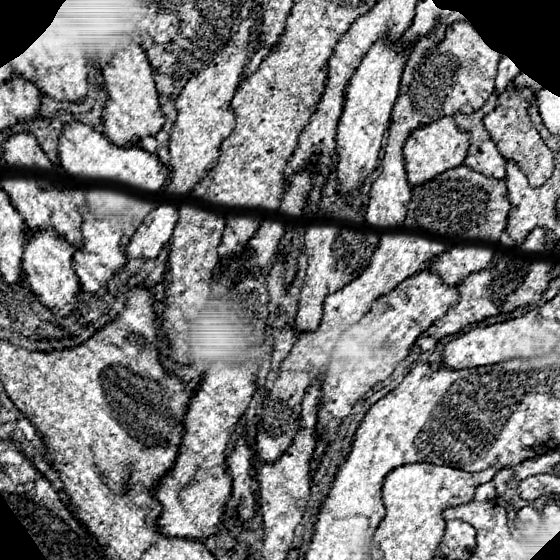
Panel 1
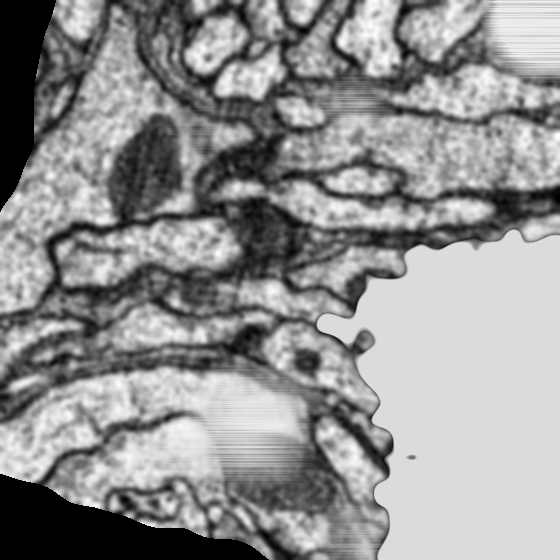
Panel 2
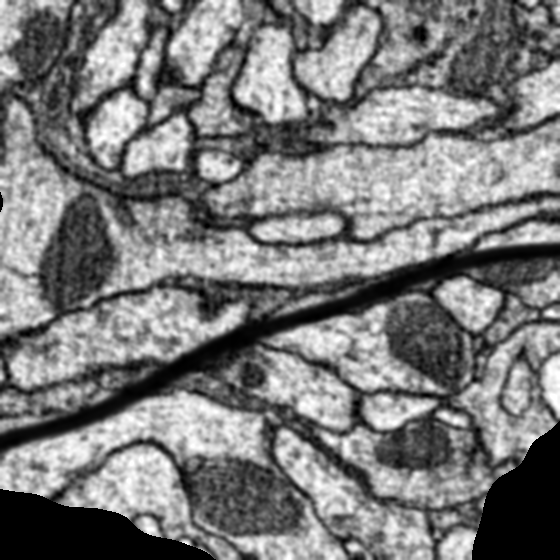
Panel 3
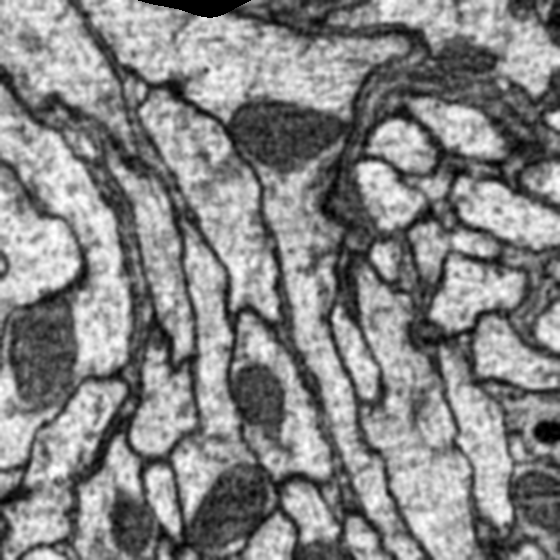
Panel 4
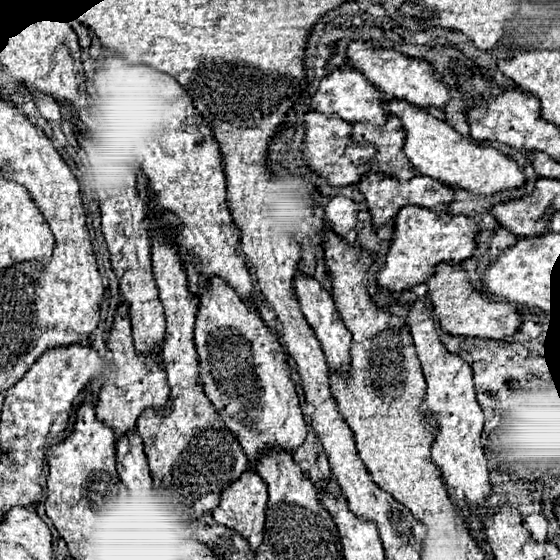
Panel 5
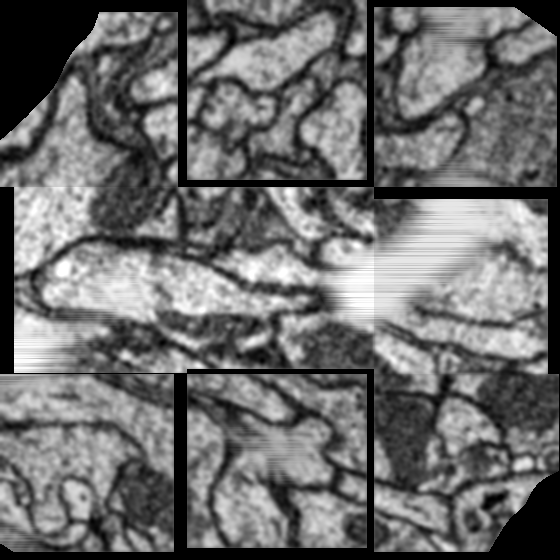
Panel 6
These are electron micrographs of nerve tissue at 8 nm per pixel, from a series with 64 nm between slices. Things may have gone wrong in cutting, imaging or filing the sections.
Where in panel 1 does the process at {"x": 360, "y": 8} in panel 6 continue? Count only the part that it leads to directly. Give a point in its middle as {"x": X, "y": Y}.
{"x": 0, "y": 106}

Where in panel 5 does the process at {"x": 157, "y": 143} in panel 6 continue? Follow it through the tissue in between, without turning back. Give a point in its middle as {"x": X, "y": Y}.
{"x": 344, "y": 93}

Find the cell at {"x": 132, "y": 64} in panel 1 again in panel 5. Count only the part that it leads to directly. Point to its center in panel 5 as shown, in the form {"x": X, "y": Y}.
{"x": 464, "y": 312}

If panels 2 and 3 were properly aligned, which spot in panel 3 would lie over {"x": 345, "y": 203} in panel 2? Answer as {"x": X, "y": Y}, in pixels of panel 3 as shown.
{"x": 275, "y": 252}

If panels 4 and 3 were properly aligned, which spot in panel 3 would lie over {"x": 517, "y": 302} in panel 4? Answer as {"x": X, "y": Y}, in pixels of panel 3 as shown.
{"x": 285, "y": 48}

